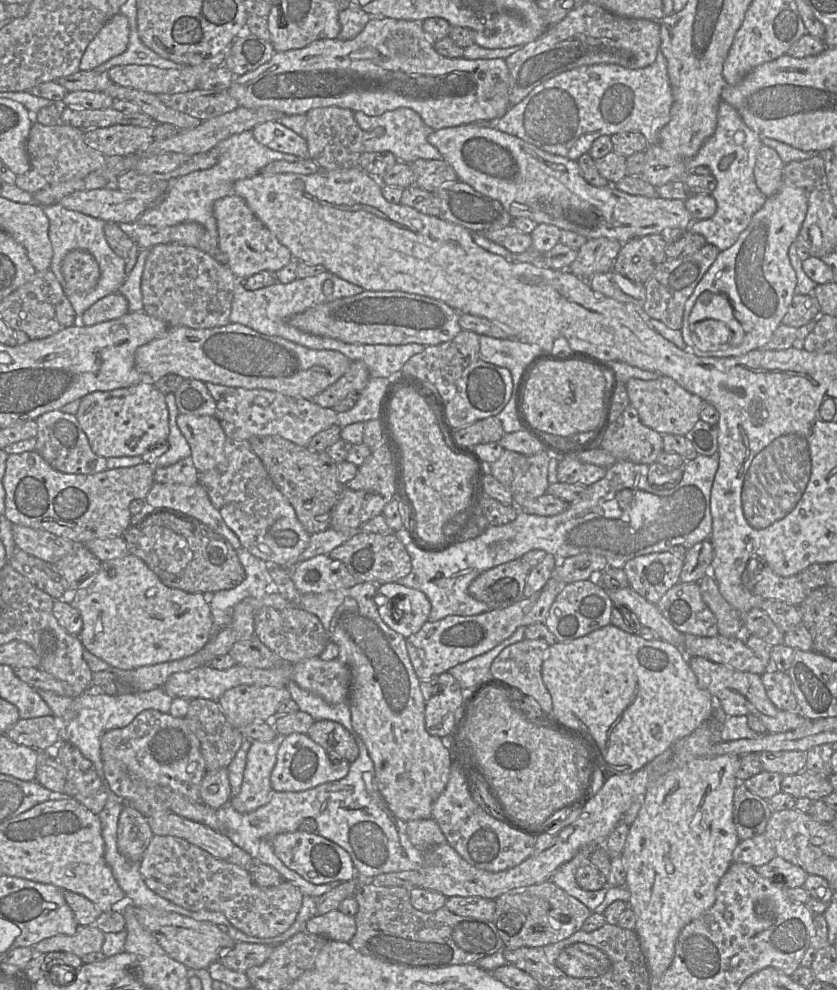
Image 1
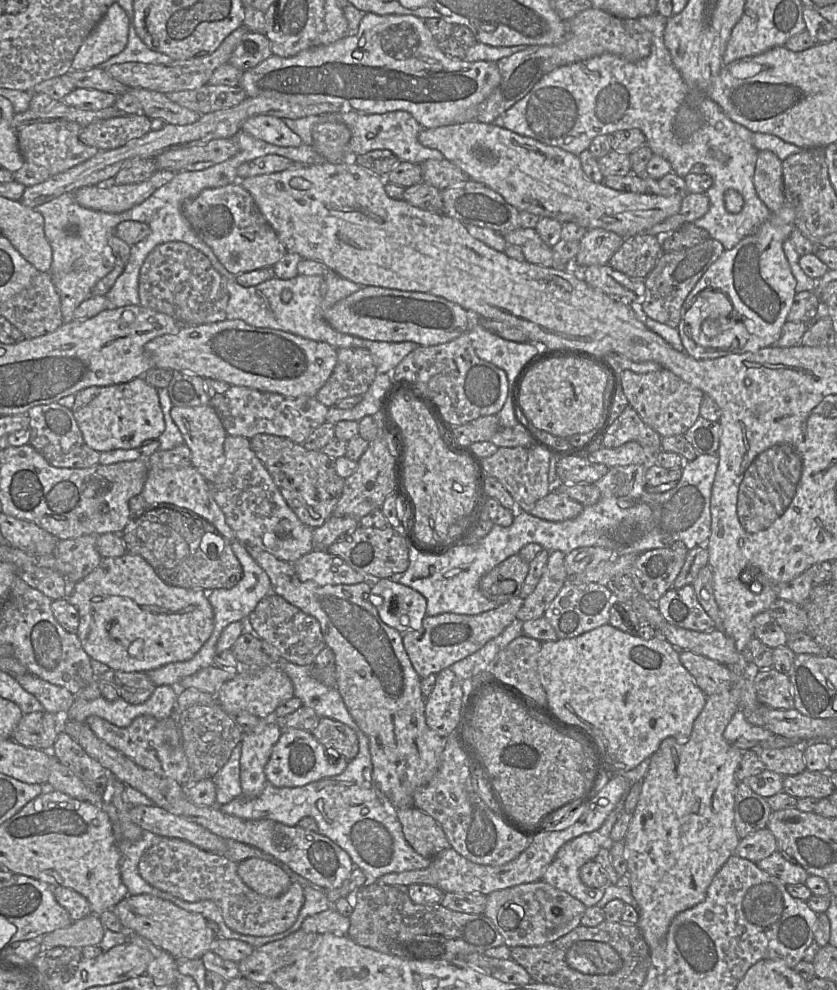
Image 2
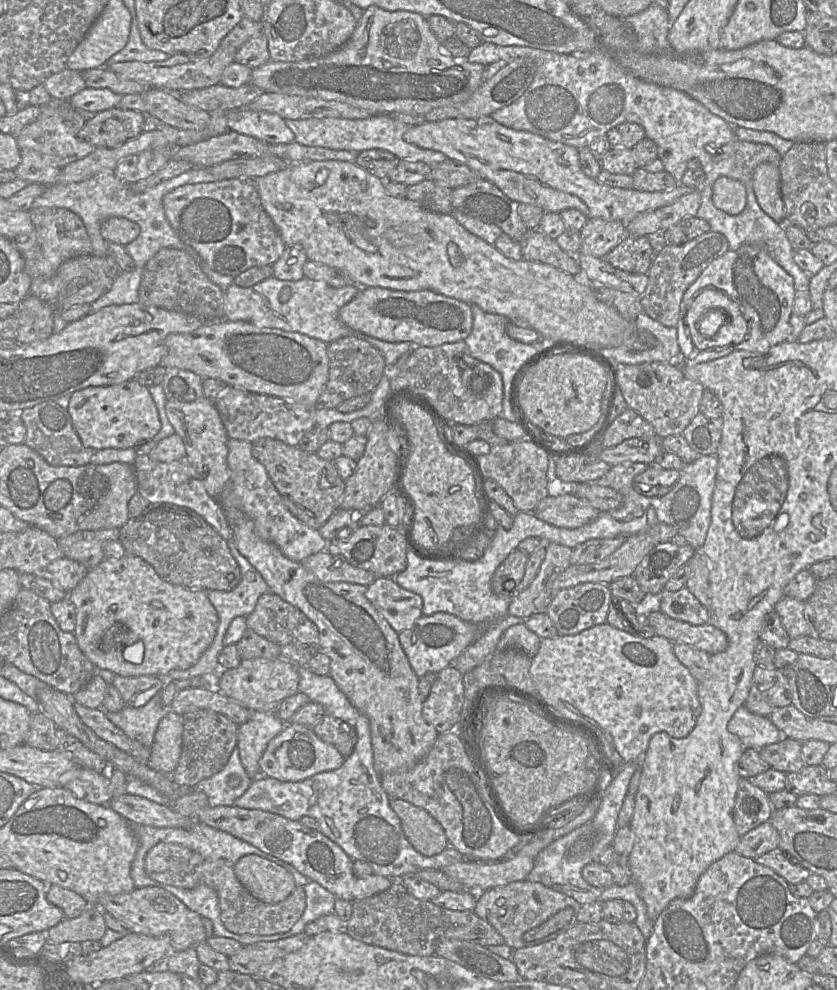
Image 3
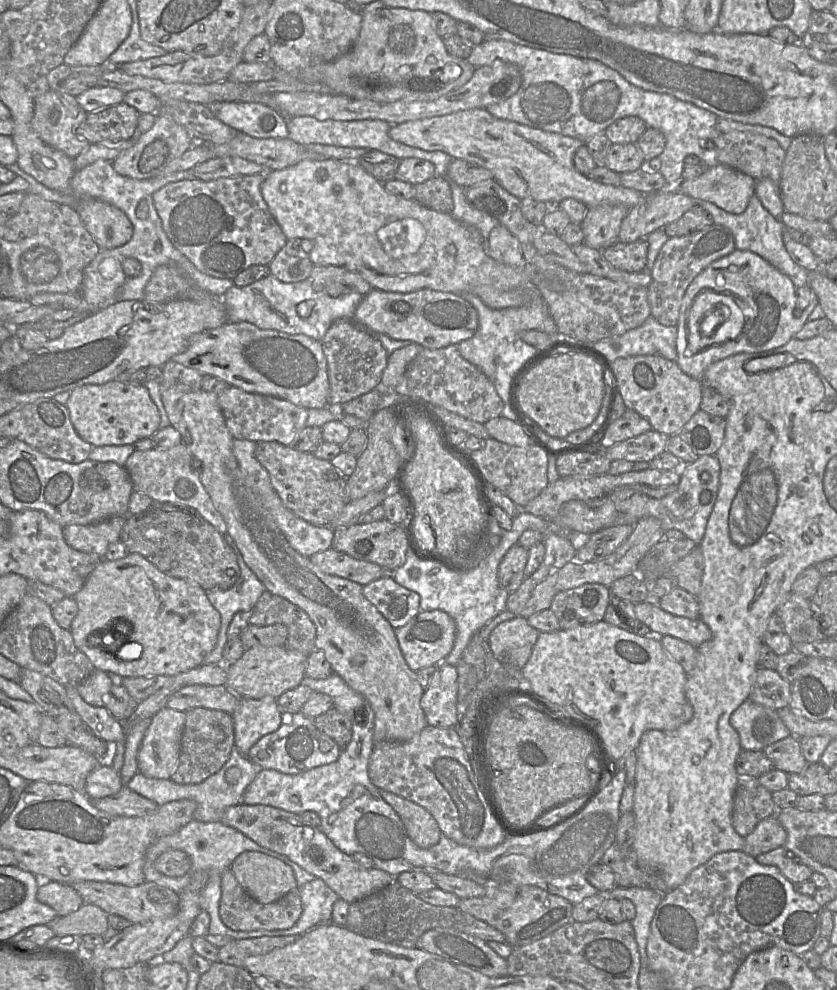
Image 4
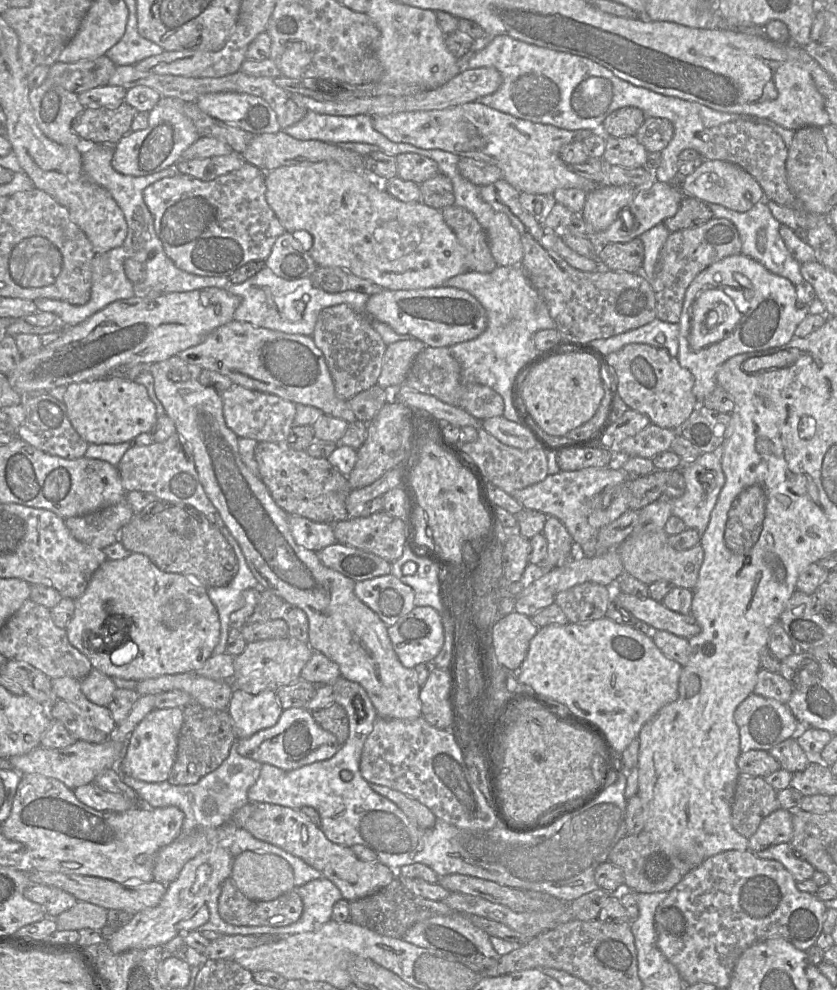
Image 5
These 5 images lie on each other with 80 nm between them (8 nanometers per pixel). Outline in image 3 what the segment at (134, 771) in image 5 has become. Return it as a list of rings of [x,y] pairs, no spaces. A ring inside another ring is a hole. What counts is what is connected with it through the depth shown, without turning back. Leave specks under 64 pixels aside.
[[[170,710],[159,722],[147,765],[157,772],[171,775],[179,762],[182,735],[183,717]]]

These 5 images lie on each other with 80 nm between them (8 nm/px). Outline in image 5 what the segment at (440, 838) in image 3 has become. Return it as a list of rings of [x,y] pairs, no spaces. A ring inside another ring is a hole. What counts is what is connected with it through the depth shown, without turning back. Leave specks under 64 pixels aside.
[[[370,784],[370,787],[379,795],[392,801],[415,825],[423,830],[430,829],[436,822],[434,814],[422,803],[400,791],[387,786]]]

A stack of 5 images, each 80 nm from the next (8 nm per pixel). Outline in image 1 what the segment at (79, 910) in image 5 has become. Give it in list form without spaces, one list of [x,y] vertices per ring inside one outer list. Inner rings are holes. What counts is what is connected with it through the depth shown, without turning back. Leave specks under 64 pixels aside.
[[[79,925],[74,935],[59,934],[41,940],[34,946],[34,956],[49,952],[70,952],[82,958],[89,953],[102,951],[104,939],[104,932],[96,925]]]

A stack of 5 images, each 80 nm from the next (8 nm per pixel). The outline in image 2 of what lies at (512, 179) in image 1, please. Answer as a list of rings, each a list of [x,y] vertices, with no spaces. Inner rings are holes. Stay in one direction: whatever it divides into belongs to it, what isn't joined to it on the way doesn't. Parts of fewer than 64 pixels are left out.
[[[469,121],[464,123],[423,129],[418,135],[421,145],[439,150],[445,159],[460,167],[471,180],[483,183],[499,193],[509,204],[521,211],[540,217],[549,217],[560,223],[575,222],[587,230],[602,228],[620,235],[623,239],[646,233],[652,226],[677,214],[682,198],[679,194],[662,196],[652,193],[619,191],[589,179],[581,166],[579,156],[556,146],[544,144],[496,125]]]

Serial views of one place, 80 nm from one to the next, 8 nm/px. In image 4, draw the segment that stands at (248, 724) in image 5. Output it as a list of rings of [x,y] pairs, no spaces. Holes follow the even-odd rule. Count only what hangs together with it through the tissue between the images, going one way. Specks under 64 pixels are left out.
[[[240,698],[238,707],[232,714],[234,722],[235,746],[247,756],[250,748],[263,736],[275,732],[285,721],[277,698]]]

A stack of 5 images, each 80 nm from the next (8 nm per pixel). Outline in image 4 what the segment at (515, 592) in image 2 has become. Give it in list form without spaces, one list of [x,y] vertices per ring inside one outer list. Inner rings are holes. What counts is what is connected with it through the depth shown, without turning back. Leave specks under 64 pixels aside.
[[[513,545],[501,560],[497,578],[500,586],[509,594],[516,591],[524,581],[524,569],[528,561],[529,548]]]

